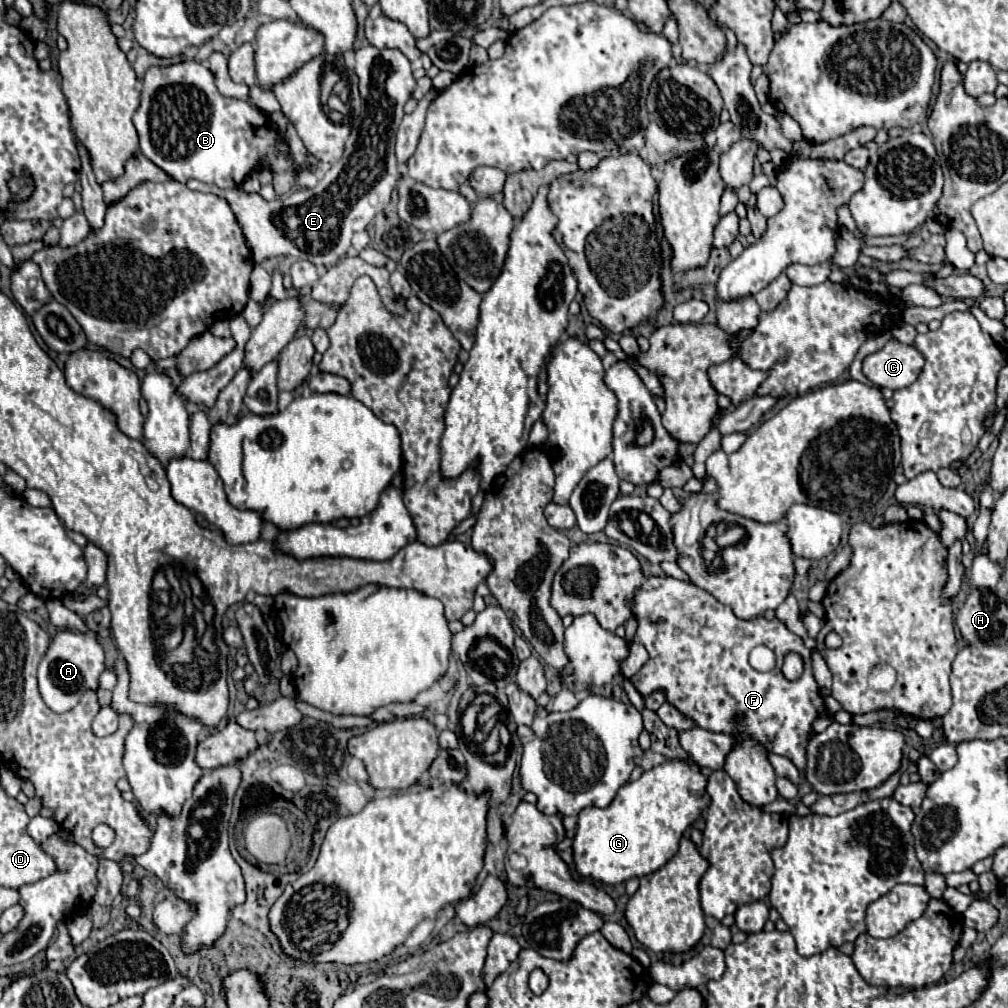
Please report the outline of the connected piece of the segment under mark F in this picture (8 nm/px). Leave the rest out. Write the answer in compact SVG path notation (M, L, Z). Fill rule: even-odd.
M671 576L647 578L639 590L639 596L633 600L633 614L639 618L637 642L643 644L649 652L649 660L631 678L641 696L649 696L653 690L663 688L667 702L679 708L679 712L687 712L687 716L691 716L699 728L733 734L745 740L751 738L767 750L779 756L787 756L797 766L797 770L805 768L805 746L809 740L811 724L815 718L825 714L825 704L819 694L819 686L815 688L811 650L805 648L799 636L789 632L785 624L779 624L779 620L767 620L763 616L759 616L759 620L739 620L731 608L719 604L709 592ZM759 644L769 646L777 656L777 666L771 672L757 672L749 664L749 652ZM789 652L795 652L803 658L803 674L793 682L787 680L781 672L783 658Z

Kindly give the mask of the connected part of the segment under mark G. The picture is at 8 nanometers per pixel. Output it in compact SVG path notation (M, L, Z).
M671 760L643 772L639 780L623 784L607 808L583 808L573 838L577 874L593 876L603 884L619 884L659 870L675 856L687 826L707 808L703 784L707 784L707 776L697 766L691 768L681 760Z

